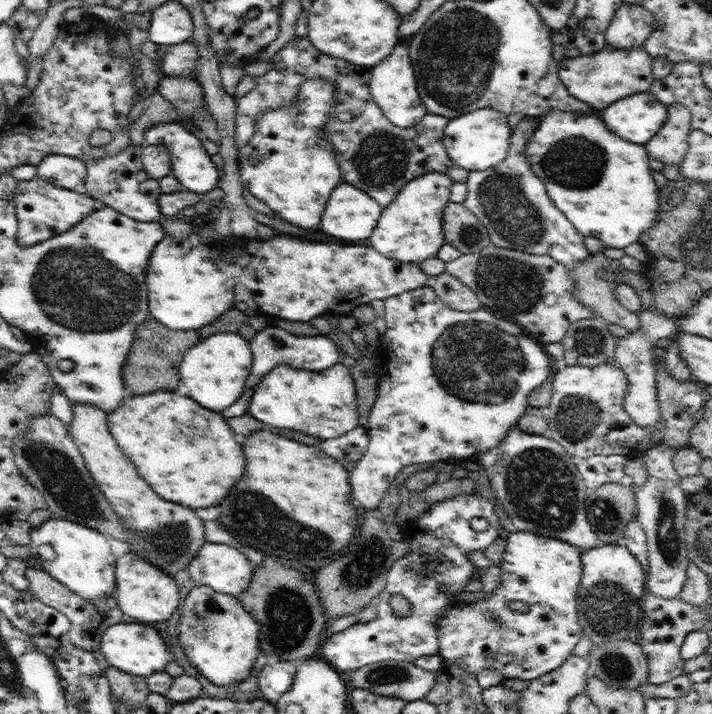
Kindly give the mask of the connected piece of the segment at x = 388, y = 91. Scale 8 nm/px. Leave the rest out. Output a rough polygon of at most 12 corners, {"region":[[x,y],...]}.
{"region":[[408,43],[370,69],[369,92],[400,128],[427,109]]}

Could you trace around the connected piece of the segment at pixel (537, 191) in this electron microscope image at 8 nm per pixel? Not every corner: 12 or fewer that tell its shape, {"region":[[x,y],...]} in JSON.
{"region":[[539,118],[506,159],[469,171],[463,203],[493,245],[570,269],[593,253],[530,170]]}

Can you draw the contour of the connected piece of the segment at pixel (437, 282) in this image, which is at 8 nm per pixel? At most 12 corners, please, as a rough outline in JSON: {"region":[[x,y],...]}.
{"region":[[446,271],[430,287],[454,310],[482,308],[474,291]]}

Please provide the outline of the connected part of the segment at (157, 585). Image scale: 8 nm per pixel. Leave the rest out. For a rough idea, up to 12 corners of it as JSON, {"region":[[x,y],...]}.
{"region":[[130,550],[115,560],[124,622],[158,627],[182,606],[175,578]]}

